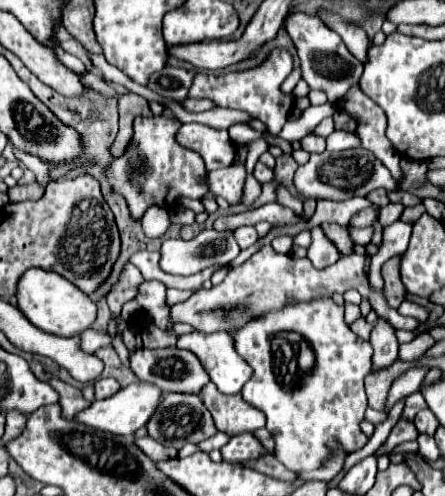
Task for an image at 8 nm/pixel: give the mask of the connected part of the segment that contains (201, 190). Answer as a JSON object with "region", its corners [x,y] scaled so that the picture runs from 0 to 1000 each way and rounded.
{"region":[[[339,234],[339,238],[303,238],[303,274],[281,306],[281,315],[263,319],[245,343],[240,359],[267,383],[290,411],[294,435],[308,444],[326,431],[335,415],[389,419],[398,399],[456,399],[465,391],[465,375],[452,367],[461,355],[461,335],[447,310],[402,294],[393,286],[393,266],[407,246],[398,238]]]}

